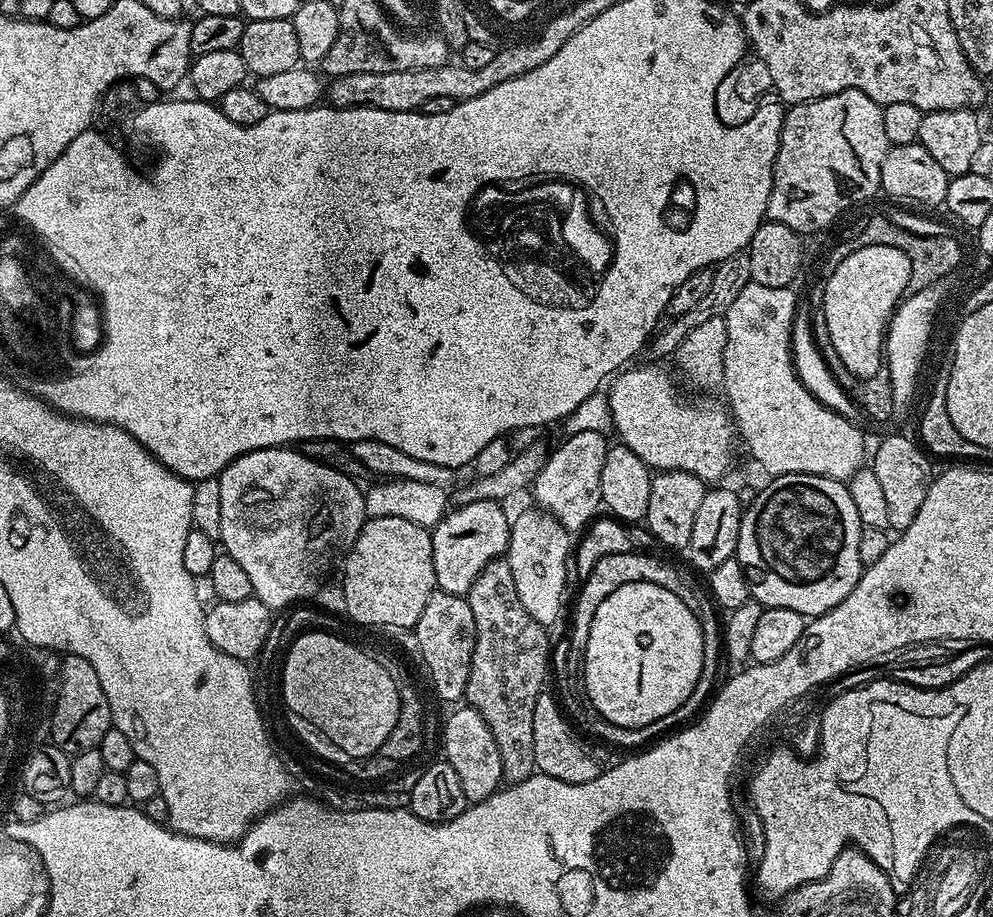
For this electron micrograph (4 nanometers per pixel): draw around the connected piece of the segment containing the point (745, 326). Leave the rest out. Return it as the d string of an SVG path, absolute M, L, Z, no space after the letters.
M749 283L725 312L727 322L726 354L723 356L723 392L737 433L746 442L753 458L768 472L769 477L788 473L806 473L849 481L864 460L864 436L857 423L832 412L810 394L796 374L791 355L793 318L798 297L791 287L768 287Z

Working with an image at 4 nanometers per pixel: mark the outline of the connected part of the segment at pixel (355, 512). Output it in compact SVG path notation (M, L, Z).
M292 446L246 452L227 464L218 479L222 486L219 543L223 551L246 570L252 595L273 610L291 609L304 602L299 600L314 595L320 579L331 570L336 556L338 560L352 547L366 519L364 492L357 481L338 470L330 470L330 466L322 466L322 462L314 462Z

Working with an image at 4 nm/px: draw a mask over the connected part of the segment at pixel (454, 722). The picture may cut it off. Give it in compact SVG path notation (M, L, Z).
M471 706L460 707L464 708L450 713L444 724L443 759L458 774L458 786L462 786L469 804L477 804L500 791L504 780L502 754L498 754L498 742L494 742L494 734L490 734L490 726L486 726L482 714Z

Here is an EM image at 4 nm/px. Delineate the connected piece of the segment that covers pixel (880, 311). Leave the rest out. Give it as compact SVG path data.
M870 245L842 258L838 270L834 270L824 283L822 311L826 316L830 342L834 344L842 366L857 379L869 380L882 367L889 321L905 299L910 280L910 258L905 252L894 246Z

